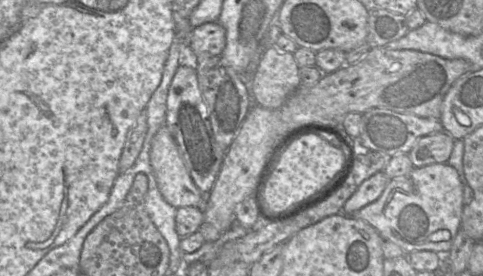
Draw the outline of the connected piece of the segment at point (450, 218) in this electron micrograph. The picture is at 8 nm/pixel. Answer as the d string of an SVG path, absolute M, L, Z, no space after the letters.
M448 163L414 167L407 175L390 179L380 197L352 214L386 235L406 253L429 250L448 253L461 225L463 186Z

